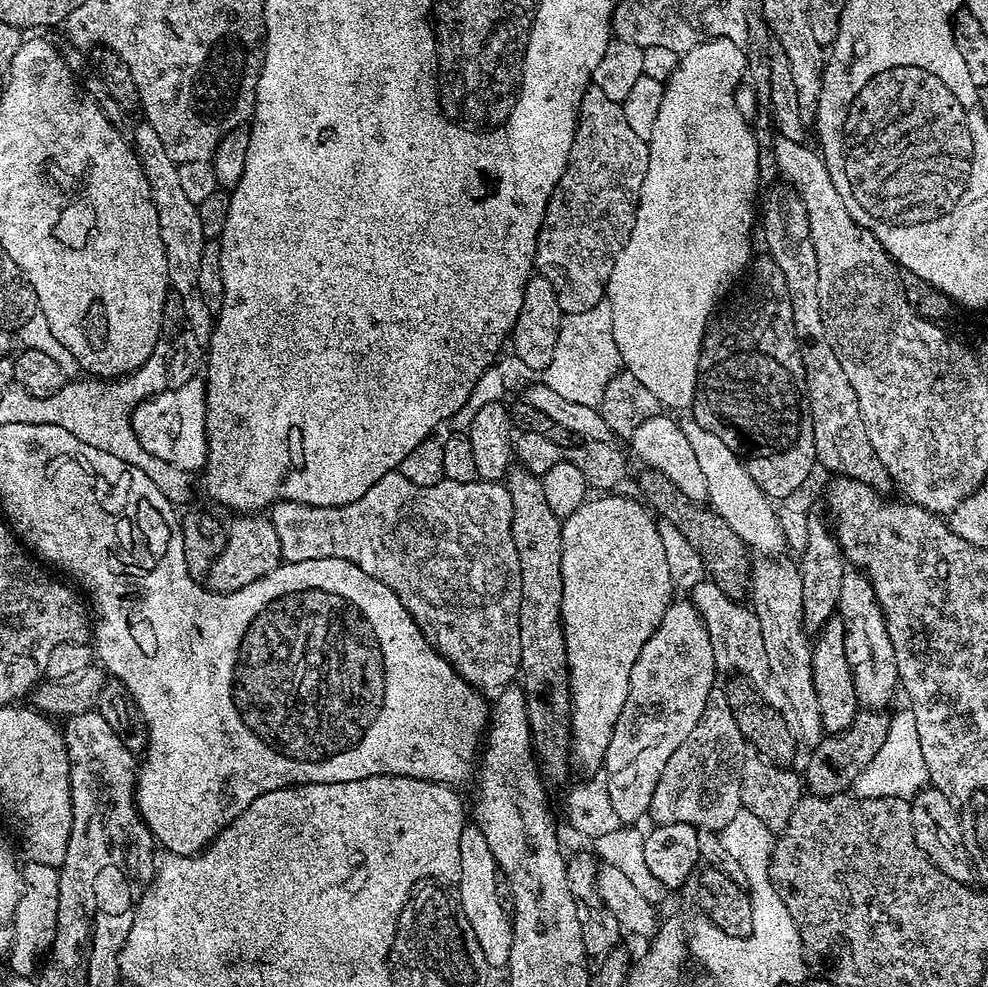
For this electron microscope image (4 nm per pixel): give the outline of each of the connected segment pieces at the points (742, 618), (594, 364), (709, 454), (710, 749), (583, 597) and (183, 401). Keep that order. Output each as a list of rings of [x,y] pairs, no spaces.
[[[709,578],[702,579],[690,590],[690,603],[698,610],[700,620],[706,626],[710,638],[710,650],[714,650],[714,662],[721,673],[743,676],[758,689],[762,698],[782,719],[792,720],[794,714],[790,702],[778,690],[774,674],[770,674],[770,662],[766,662],[766,645],[762,643],[762,630],[758,618],[751,607],[745,606],[739,599],[732,599],[722,592]]]
[[[605,298],[599,300],[594,306],[590,306],[590,310],[582,310],[582,314],[570,314],[563,317],[558,334],[558,346],[554,346],[554,359],[550,361],[550,366],[544,369],[542,381],[567,401],[599,409],[602,394],[606,390],[606,382],[610,382],[610,378],[614,378],[621,368],[618,342],[614,342],[612,333],[610,302]]]
[[[691,418],[681,419],[679,425],[686,434],[686,439],[690,441],[690,447],[694,450],[695,457],[698,458],[698,467],[702,470],[702,475],[706,478],[706,490],[708,491],[707,503],[711,509],[726,520],[734,534],[756,554],[780,554],[785,551],[786,545],[782,526],[778,526],[778,514],[773,501],[768,499],[768,495],[750,478],[750,474],[744,469],[744,464],[722,442],[722,438],[717,438],[715,434],[710,434],[710,430],[702,430],[698,422]]]
[[[713,690],[706,698],[702,718],[698,718],[694,730],[690,730],[690,738],[686,738],[686,742],[670,754],[670,762],[666,762],[668,788],[678,790],[678,816],[684,818],[684,822],[698,830],[719,833],[734,814],[741,812],[740,751],[743,748],[746,748],[746,741],[738,730],[738,722],[734,722],[734,714],[730,714],[726,694],[722,690]]]
[[[600,494],[595,498],[585,500],[574,514],[563,517],[562,523],[562,610],[560,611],[560,623],[564,626],[564,641],[566,642],[566,658],[568,659],[568,689],[572,695],[572,747],[570,760],[573,765],[580,768],[599,769],[604,762],[606,746],[610,744],[610,738],[614,732],[614,722],[618,720],[618,714],[622,712],[622,706],[626,702],[628,683],[630,682],[630,670],[640,653],[640,647],[650,638],[660,624],[662,614],[674,600],[674,589],[670,570],[666,566],[666,554],[662,550],[662,538],[656,529],[657,521],[653,513],[639,499],[627,500],[624,496],[612,496],[616,494]]]
[[[195,378],[181,388],[165,388],[164,391],[148,397],[132,411],[132,429],[138,440],[154,458],[170,462],[186,474],[199,473],[208,454],[208,437],[204,432],[206,411],[206,384]]]

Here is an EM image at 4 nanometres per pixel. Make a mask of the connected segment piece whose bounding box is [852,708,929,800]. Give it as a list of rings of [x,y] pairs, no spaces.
[[[904,708],[896,714],[894,712],[889,717],[886,739],[882,742],[881,749],[858,774],[852,787],[853,793],[858,798],[902,797],[910,800],[928,781],[926,762],[922,756],[921,743],[918,742],[914,712],[910,708]]]

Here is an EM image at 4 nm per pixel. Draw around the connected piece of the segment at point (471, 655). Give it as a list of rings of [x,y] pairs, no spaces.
[[[400,471],[388,472],[362,498],[349,504],[340,506],[310,506],[299,504],[293,500],[277,500],[270,508],[270,519],[274,530],[278,530],[278,542],[282,542],[282,554],[287,562],[310,562],[318,558],[342,558],[354,566],[361,568],[366,574],[378,578],[406,606],[406,610],[414,618],[418,630],[430,642],[430,646],[464,681],[481,693],[499,693],[509,687],[520,675],[520,631],[518,630],[518,614],[520,613],[520,599],[522,598],[522,570],[518,566],[518,550],[514,550],[512,541],[512,503],[508,493],[508,485],[494,480],[474,479],[470,482],[454,482],[441,480],[434,491],[426,486],[414,486],[414,482],[406,482]]]

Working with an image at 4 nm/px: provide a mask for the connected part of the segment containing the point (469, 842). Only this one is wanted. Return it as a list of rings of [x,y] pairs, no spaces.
[[[474,822],[461,827],[460,829],[460,871],[459,871],[459,903],[462,914],[474,930],[474,936],[478,940],[478,945],[482,948],[482,955],[487,967],[507,969],[508,959],[510,958],[510,942],[512,941],[512,921],[506,911],[506,904],[500,901],[500,896],[496,891],[502,888],[502,880],[498,875],[496,859],[494,854],[490,854],[490,845],[486,843],[486,834]]]

